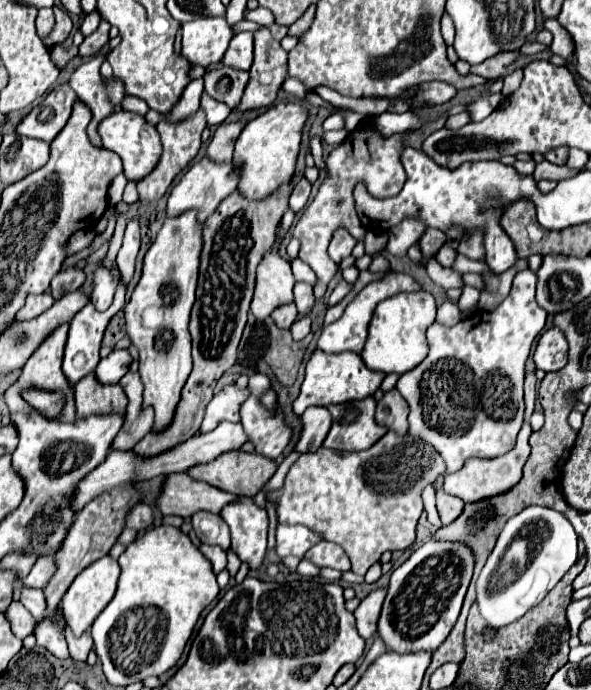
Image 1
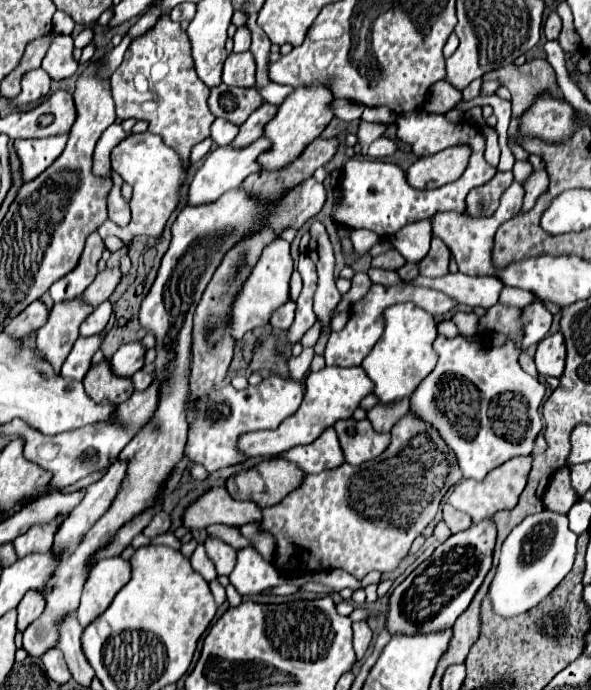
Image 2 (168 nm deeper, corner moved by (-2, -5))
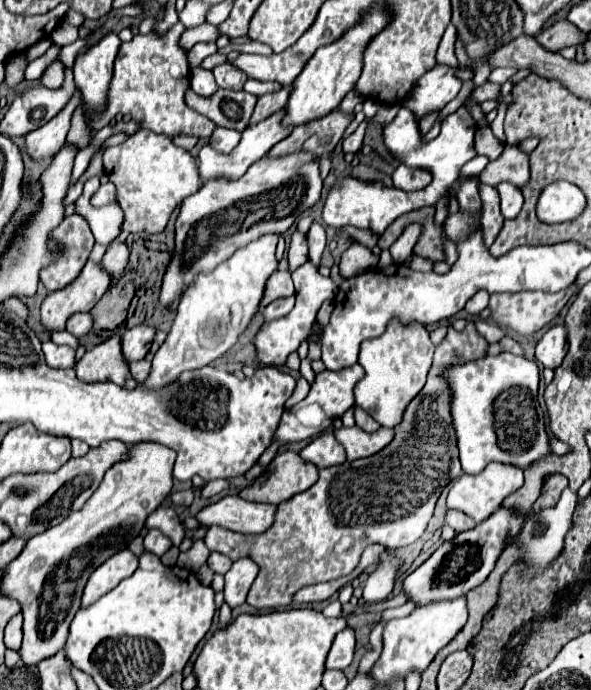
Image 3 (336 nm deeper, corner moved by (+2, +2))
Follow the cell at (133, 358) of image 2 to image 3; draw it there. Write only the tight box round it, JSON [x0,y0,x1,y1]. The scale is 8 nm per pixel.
[122,325,154,363]

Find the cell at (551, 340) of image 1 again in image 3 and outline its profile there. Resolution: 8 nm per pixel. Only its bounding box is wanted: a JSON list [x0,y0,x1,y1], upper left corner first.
[536,325,566,369]

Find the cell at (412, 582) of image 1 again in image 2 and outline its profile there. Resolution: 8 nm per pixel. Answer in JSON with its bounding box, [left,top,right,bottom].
[386,520,496,634]

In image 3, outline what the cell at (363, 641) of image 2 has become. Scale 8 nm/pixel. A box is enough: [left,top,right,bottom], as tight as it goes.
[326,627,356,669]

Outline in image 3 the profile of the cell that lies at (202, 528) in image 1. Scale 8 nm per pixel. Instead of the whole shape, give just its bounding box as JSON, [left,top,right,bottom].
[208,551,232,573]

